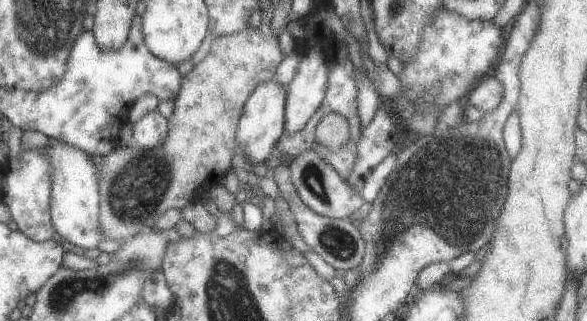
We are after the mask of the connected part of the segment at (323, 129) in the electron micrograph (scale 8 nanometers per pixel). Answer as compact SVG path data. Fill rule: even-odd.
M328 113L316 123L313 135L318 145L336 151L349 139L349 124L340 114Z

